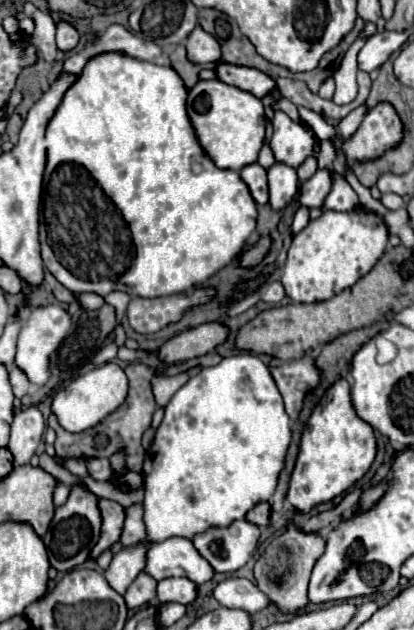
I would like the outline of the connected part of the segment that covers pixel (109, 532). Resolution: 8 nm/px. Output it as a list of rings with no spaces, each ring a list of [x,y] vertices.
[[[98,500],[98,508],[102,514],[102,532],[100,540],[90,552],[90,560],[96,560],[104,550],[108,550],[120,538],[122,522],[124,522],[124,508],[114,500]]]

